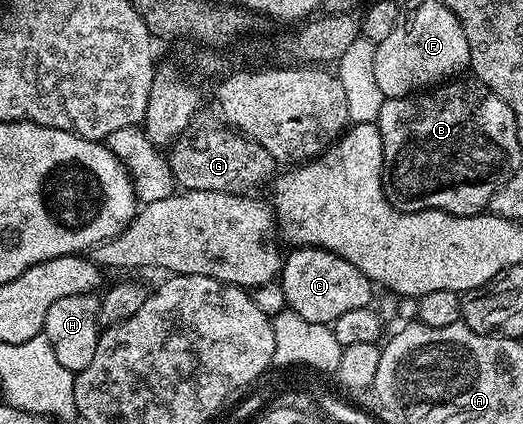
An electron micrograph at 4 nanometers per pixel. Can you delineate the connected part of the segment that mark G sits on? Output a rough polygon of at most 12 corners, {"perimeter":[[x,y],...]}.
{"perimeter":[[228,126],[184,133],[167,153],[187,191],[248,192],[277,171]]}

